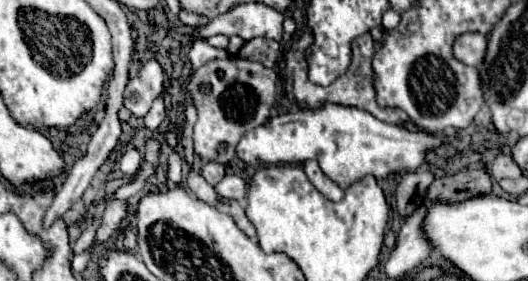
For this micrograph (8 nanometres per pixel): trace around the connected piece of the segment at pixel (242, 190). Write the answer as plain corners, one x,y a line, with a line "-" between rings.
226,175
220,183
214,185
216,193
224,199
244,199
246,197
246,183
238,175

